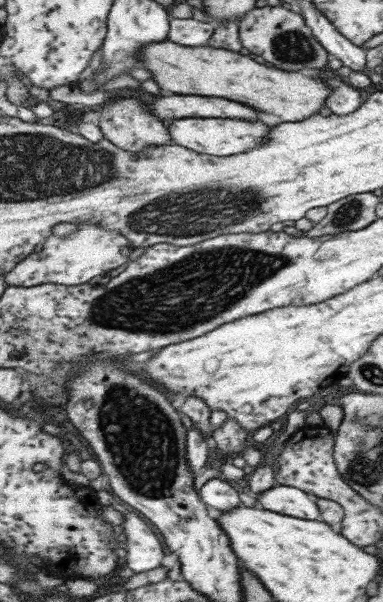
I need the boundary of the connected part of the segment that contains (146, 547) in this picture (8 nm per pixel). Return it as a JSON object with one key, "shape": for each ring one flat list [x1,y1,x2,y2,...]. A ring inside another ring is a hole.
{"shape":[[127,512,123,515,125,541,122,547,126,553,128,567,135,573,156,570,165,559,165,549,155,531,139,515]]}

